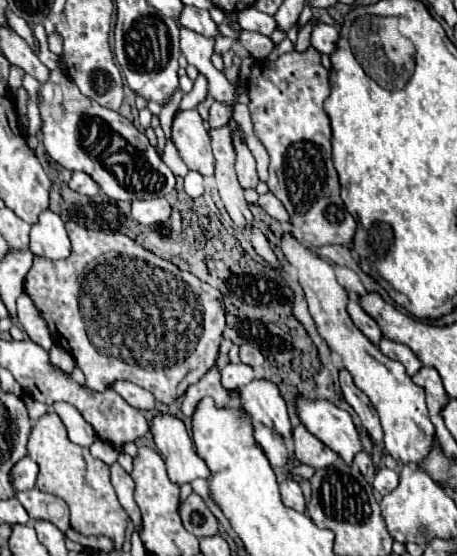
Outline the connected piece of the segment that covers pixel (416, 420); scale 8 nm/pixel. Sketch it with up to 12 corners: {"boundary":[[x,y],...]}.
{"boundary":[[292,233],[320,337],[380,415],[384,449],[406,463],[432,447],[424,391],[346,313],[332,263]]}

